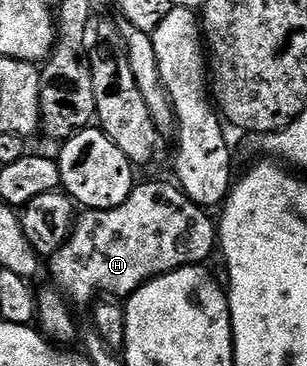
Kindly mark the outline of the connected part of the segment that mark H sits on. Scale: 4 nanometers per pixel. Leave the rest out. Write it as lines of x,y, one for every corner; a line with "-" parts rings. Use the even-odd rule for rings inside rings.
174,182
143,183
131,188
131,196
121,205
108,211
84,210
71,228
67,244
50,256
51,275
55,283
75,303
94,304
100,297
126,300
136,289
150,279
175,271
179,267
203,265
211,250
217,247
217,223
204,208
180,191

